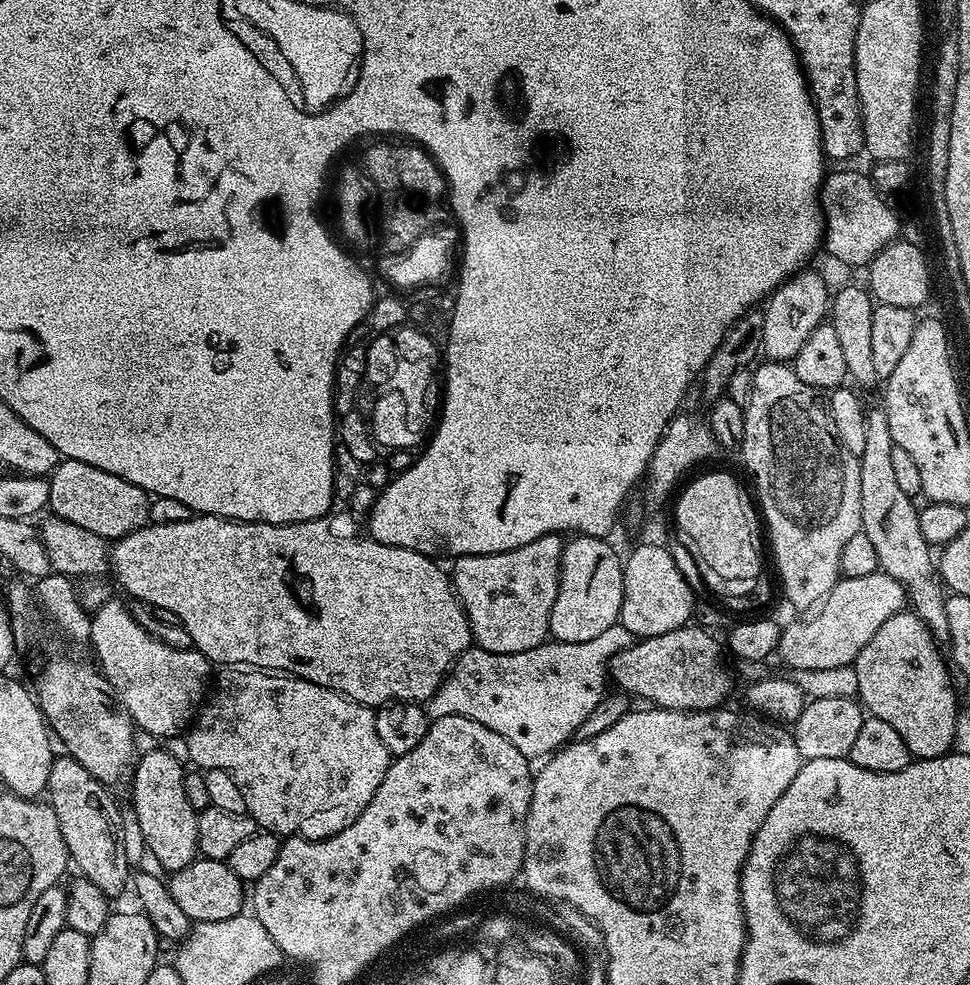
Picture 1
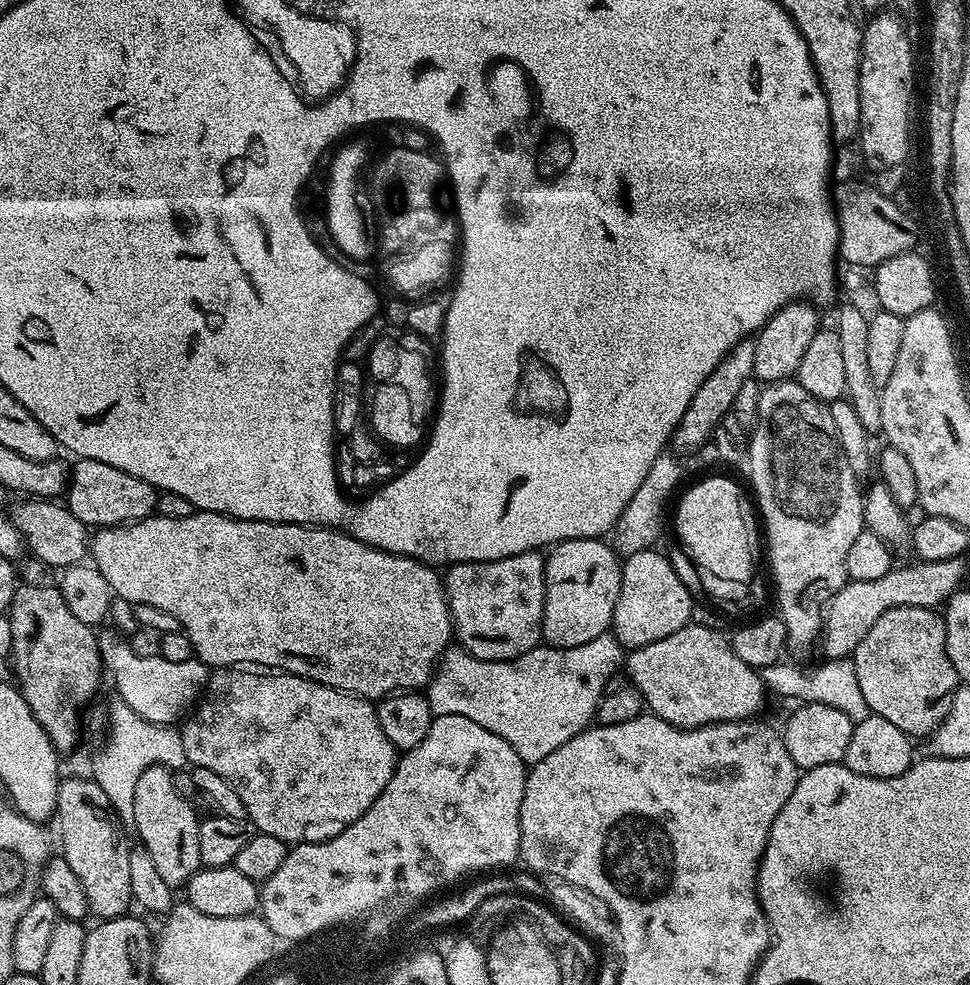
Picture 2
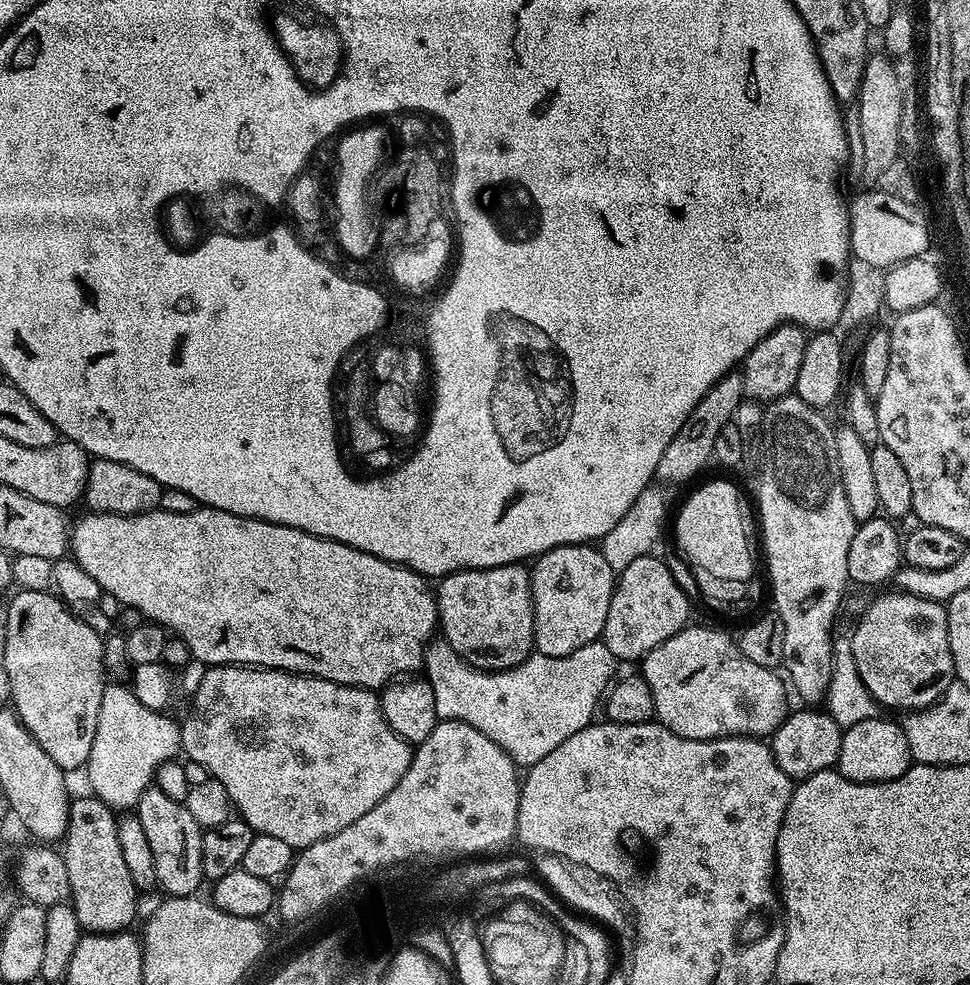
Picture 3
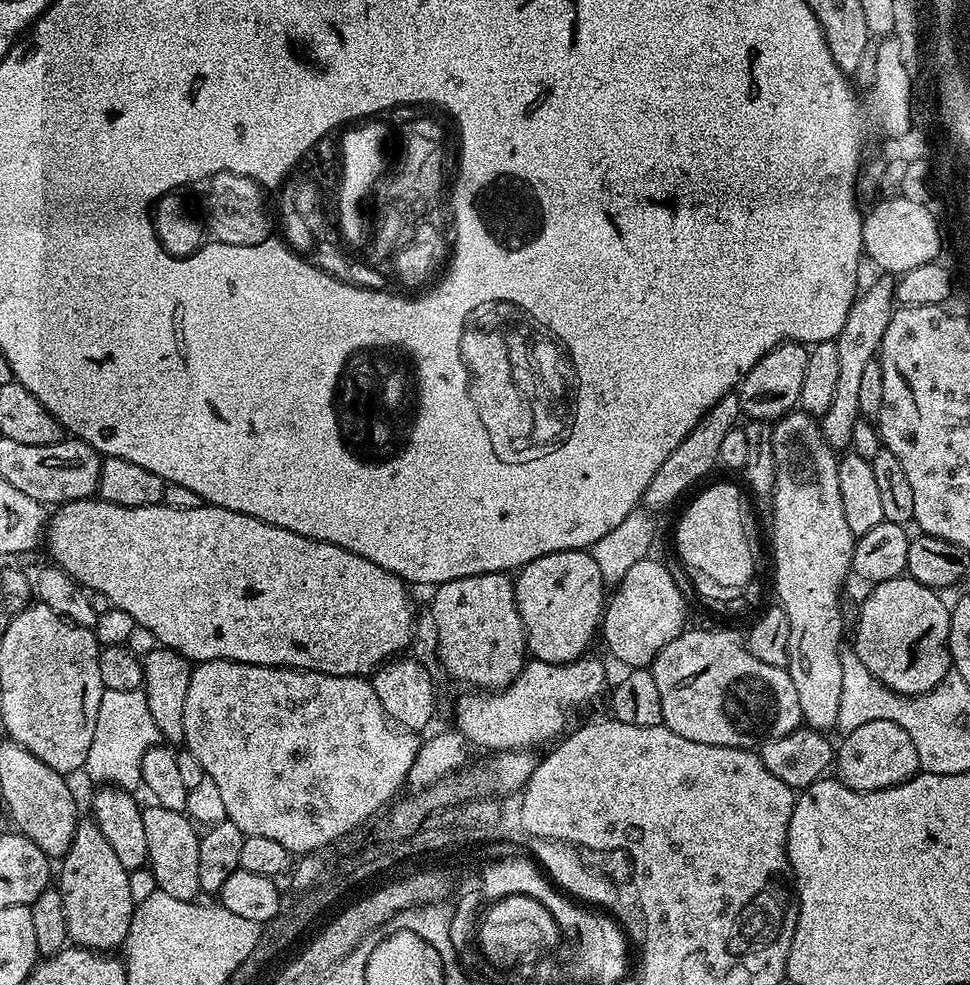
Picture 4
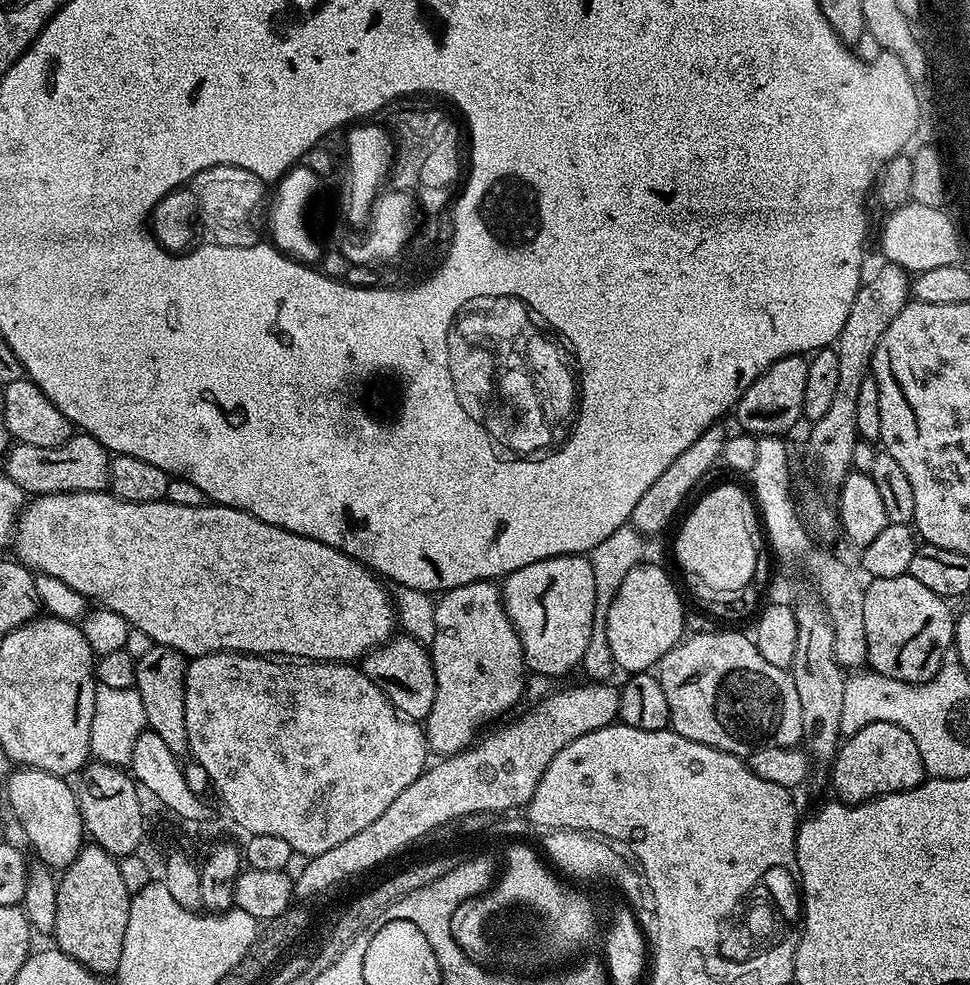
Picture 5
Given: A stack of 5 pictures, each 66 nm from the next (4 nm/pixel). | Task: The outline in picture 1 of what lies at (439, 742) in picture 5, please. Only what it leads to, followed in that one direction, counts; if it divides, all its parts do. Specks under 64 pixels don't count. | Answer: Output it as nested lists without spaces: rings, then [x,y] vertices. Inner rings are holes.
[[[553,534],[534,538],[534,542],[518,546],[518,550],[506,550],[502,554],[470,554],[451,561],[452,587],[456,589],[456,599],[464,607],[475,647],[491,652],[521,652],[534,650],[534,646],[549,639],[550,610],[554,610],[554,598],[558,598],[560,559],[564,545],[565,541],[559,535]]]

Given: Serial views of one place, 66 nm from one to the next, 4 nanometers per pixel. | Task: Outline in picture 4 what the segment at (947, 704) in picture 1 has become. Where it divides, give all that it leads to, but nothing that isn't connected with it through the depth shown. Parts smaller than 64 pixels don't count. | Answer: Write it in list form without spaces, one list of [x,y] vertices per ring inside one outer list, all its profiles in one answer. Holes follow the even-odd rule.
[[[907,574],[873,584],[867,590],[868,597],[861,602],[860,617],[856,620],[854,643],[862,666],[878,682],[903,696],[920,696],[934,690],[950,671],[948,635],[952,614],[940,597],[943,595]]]

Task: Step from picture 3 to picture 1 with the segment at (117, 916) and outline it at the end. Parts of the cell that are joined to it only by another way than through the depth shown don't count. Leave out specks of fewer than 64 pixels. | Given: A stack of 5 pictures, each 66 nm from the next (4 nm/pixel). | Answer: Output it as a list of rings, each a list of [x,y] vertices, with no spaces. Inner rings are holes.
[[[60,754],[53,759],[50,766],[50,774],[48,775],[48,787],[46,789],[47,803],[52,805],[54,814],[58,818],[58,830],[62,830],[62,838],[68,847],[69,861],[77,868],[75,871],[79,875],[84,876],[90,882],[94,882],[94,886],[98,886],[98,890],[102,890],[104,895],[109,898],[115,898],[124,888],[124,883],[129,883],[130,865],[126,858],[126,850],[122,833],[124,831],[124,816],[120,808],[116,805],[116,800],[111,796],[109,789],[100,781],[95,780],[90,774],[90,770],[86,770],[86,766],[82,766],[74,757],[67,754]]]

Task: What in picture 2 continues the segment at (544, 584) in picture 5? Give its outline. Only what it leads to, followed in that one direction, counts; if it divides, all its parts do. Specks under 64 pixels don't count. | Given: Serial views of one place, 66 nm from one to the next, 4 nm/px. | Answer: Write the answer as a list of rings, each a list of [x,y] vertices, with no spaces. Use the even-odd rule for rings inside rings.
[[[600,538],[562,540],[547,553],[542,637],[545,645],[554,648],[582,646],[611,629],[614,606],[618,602],[622,560],[615,547],[604,542]]]

